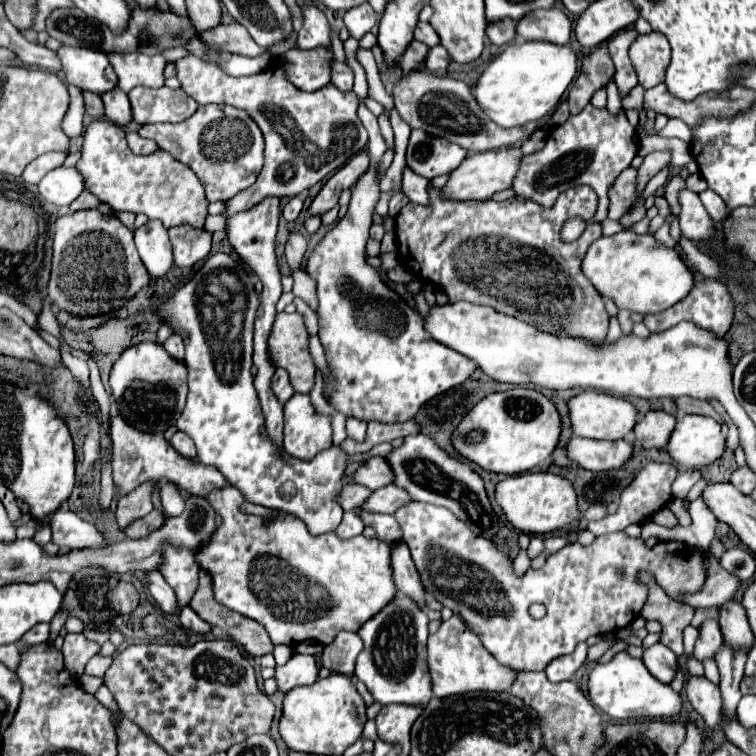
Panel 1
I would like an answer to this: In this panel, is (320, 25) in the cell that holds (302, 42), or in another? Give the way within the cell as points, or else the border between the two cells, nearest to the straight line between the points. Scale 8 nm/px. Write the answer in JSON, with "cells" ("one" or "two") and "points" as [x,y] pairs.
{"cells":"one","points":[[312,42]]}

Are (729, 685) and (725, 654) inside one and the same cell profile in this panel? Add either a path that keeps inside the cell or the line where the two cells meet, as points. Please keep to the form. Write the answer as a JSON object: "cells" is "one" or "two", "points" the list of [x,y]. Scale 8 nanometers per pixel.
{"cells":"one","points":[[728,670]]}

